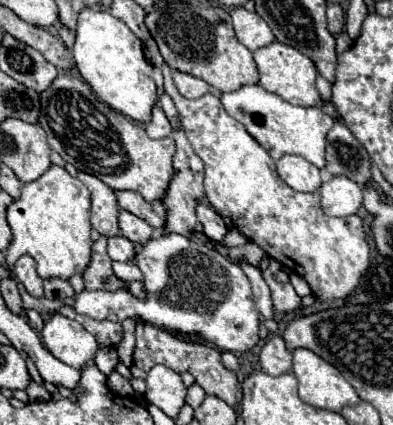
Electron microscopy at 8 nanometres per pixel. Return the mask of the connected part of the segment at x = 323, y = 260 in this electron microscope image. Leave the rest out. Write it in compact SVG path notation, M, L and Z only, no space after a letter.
M164 64L164 90L176 104L180 124L204 162L204 190L210 206L232 220L242 236L258 244L270 258L302 276L318 300L346 298L360 284L370 264L370 246L364 234L364 220L358 214L330 218L322 212L320 194L302 194L292 190L276 172L268 152L244 132L238 120L232 120L214 94L188 100L180 96L170 78L170 66Z

